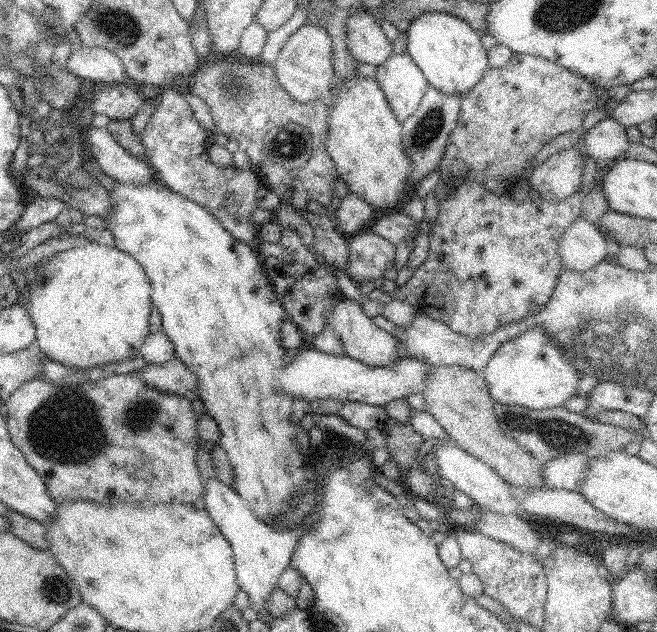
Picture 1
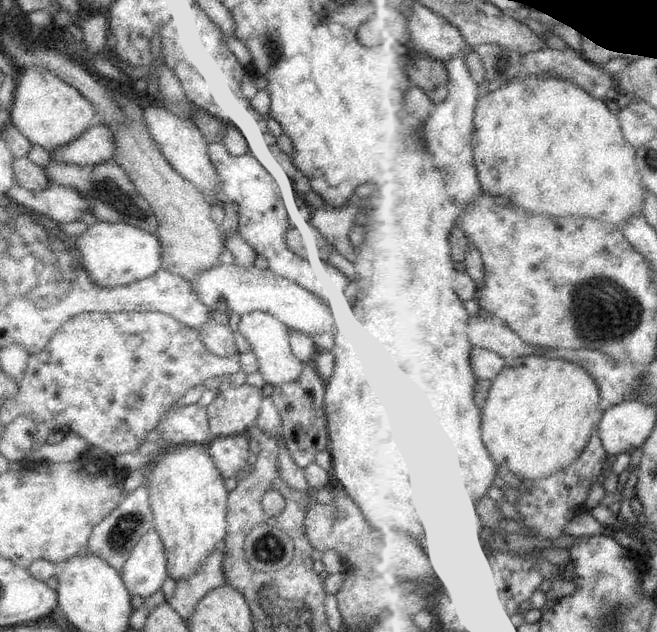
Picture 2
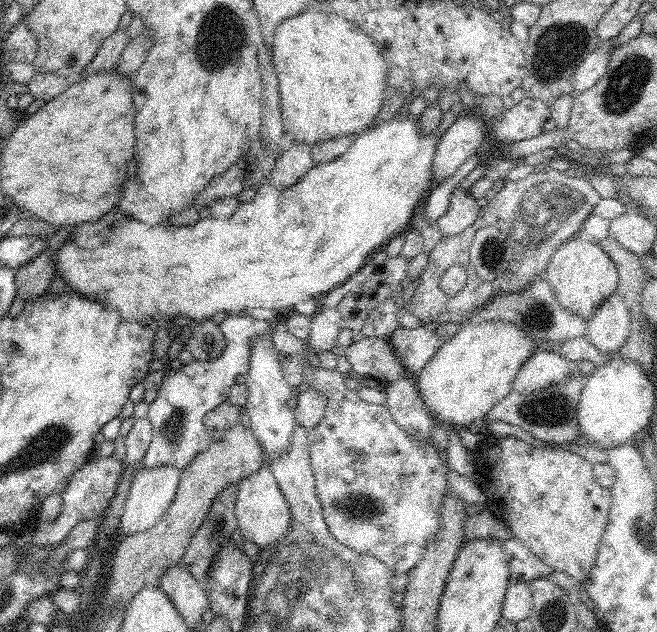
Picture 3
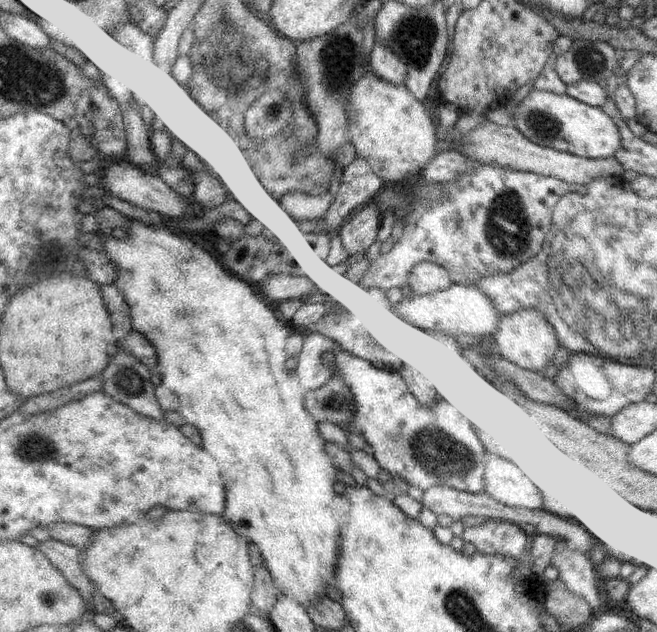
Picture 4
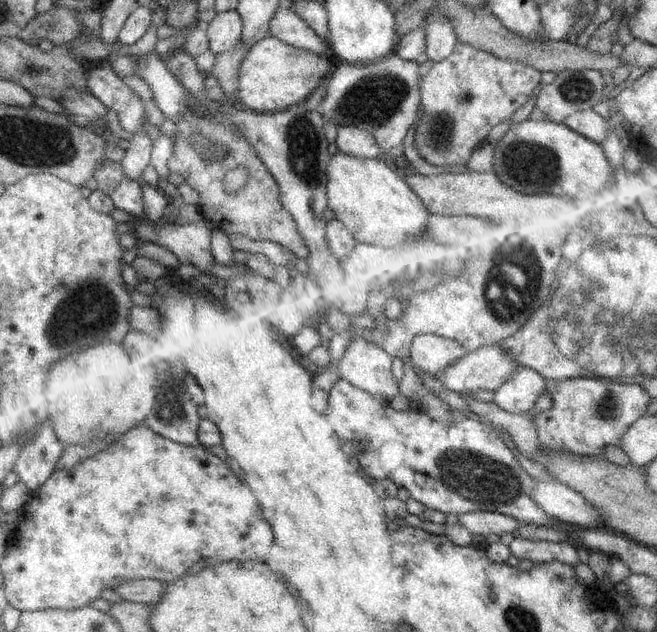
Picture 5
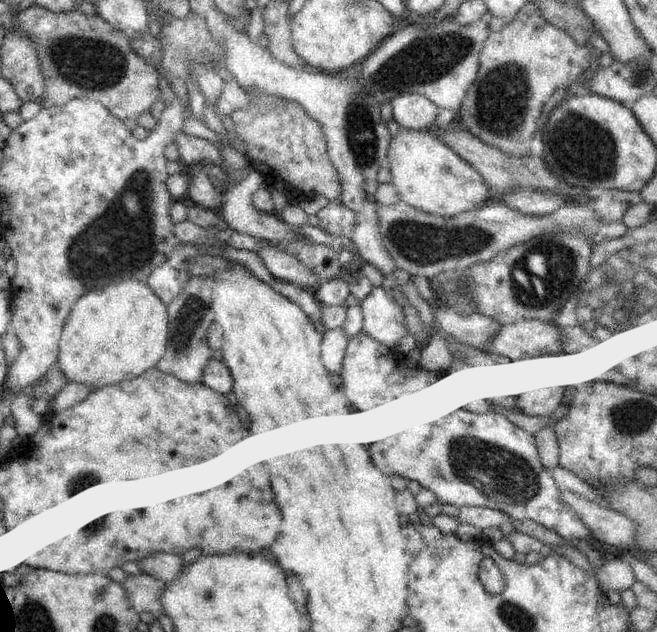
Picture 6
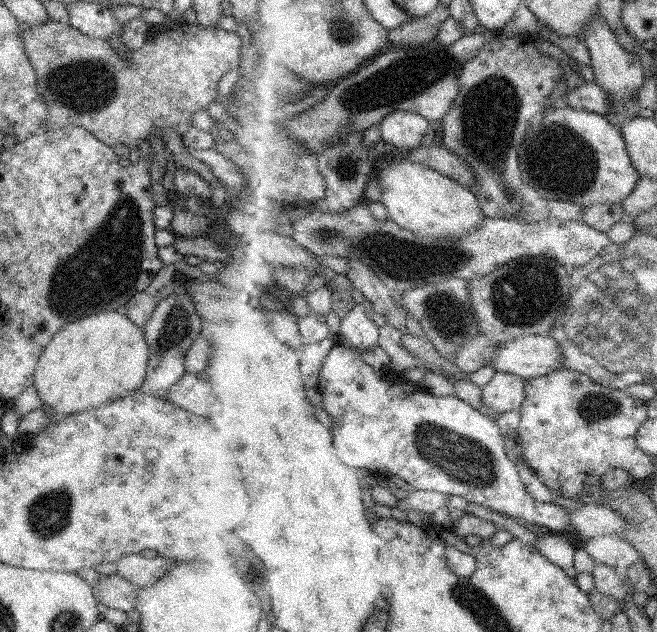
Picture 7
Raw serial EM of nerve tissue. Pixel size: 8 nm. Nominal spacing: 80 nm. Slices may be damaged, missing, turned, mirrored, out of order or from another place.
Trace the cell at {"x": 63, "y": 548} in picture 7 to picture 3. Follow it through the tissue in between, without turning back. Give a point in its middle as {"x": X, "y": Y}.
{"x": 197, "y": 90}

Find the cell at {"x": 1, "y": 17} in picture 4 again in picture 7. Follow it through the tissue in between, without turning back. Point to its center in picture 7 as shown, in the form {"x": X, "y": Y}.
{"x": 24, "y": 7}

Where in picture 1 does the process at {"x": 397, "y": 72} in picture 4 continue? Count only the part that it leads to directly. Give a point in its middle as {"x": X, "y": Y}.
{"x": 403, "y": 84}

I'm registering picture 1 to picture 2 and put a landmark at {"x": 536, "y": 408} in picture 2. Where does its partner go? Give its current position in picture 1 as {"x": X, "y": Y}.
{"x": 98, "y": 321}

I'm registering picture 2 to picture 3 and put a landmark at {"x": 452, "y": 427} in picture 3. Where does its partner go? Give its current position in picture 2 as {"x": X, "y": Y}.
{"x": 141, "y": 455}

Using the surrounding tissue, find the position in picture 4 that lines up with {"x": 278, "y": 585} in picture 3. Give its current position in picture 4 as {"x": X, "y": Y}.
{"x": 599, "y": 321}

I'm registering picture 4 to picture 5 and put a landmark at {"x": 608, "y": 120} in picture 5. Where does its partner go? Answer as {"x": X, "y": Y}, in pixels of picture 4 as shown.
{"x": 614, "y": 94}

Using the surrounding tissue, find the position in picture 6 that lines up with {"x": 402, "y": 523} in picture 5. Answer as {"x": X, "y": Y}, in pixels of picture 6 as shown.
{"x": 407, "y": 513}

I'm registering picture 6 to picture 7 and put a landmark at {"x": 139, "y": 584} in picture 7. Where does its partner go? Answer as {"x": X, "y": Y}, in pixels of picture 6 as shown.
{"x": 180, "y": 585}

